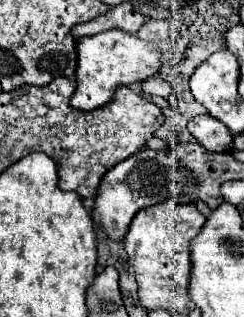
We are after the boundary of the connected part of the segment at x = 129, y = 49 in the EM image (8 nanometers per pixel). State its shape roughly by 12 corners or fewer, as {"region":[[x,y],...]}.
{"region":[[111,28],[77,40],[71,106],[95,110],[163,66],[161,50]]}

